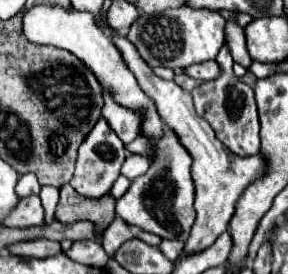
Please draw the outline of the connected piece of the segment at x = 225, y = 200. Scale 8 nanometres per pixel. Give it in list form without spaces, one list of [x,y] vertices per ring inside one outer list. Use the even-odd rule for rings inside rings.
[[[107,30],[107,34],[109,34],[109,38],[113,38],[117,42],[117,48],[121,48],[121,56],[125,58],[125,64],[129,66],[129,70],[133,70],[135,78],[141,82],[141,88],[145,90],[145,94],[149,94],[149,98],[153,98],[157,112],[161,114],[165,126],[169,126],[169,130],[173,130],[177,134],[181,146],[185,146],[185,150],[193,158],[191,178],[195,182],[197,220],[193,224],[189,240],[185,242],[183,254],[189,256],[189,254],[203,252],[217,240],[219,234],[223,234],[227,230],[229,218],[233,216],[233,210],[235,210],[235,202],[243,194],[245,186],[249,186],[249,182],[257,180],[263,174],[265,162],[263,162],[261,154],[255,154],[249,158],[237,158],[235,154],[229,154],[229,150],[225,150],[225,146],[217,140],[209,122],[195,112],[189,92],[179,88],[175,82],[157,78],[153,74],[153,70],[145,64],[145,60],[137,54],[137,50],[133,50],[133,44],[127,40],[125,34],[113,34],[109,30]],[[233,158],[237,158],[237,168],[231,168]]]

